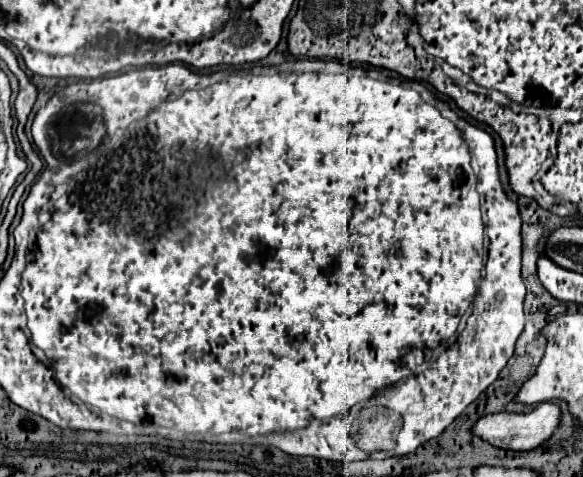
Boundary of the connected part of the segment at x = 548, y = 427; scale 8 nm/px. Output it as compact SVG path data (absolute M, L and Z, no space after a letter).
M542 402L532 412L526 412L526 414L516 414L516 412L488 414L476 422L474 434L478 434L482 440L486 440L498 448L504 448L504 450L518 450L518 452L534 450L552 438L552 434L560 428L560 420L562 420L560 406L552 404L552 402Z

